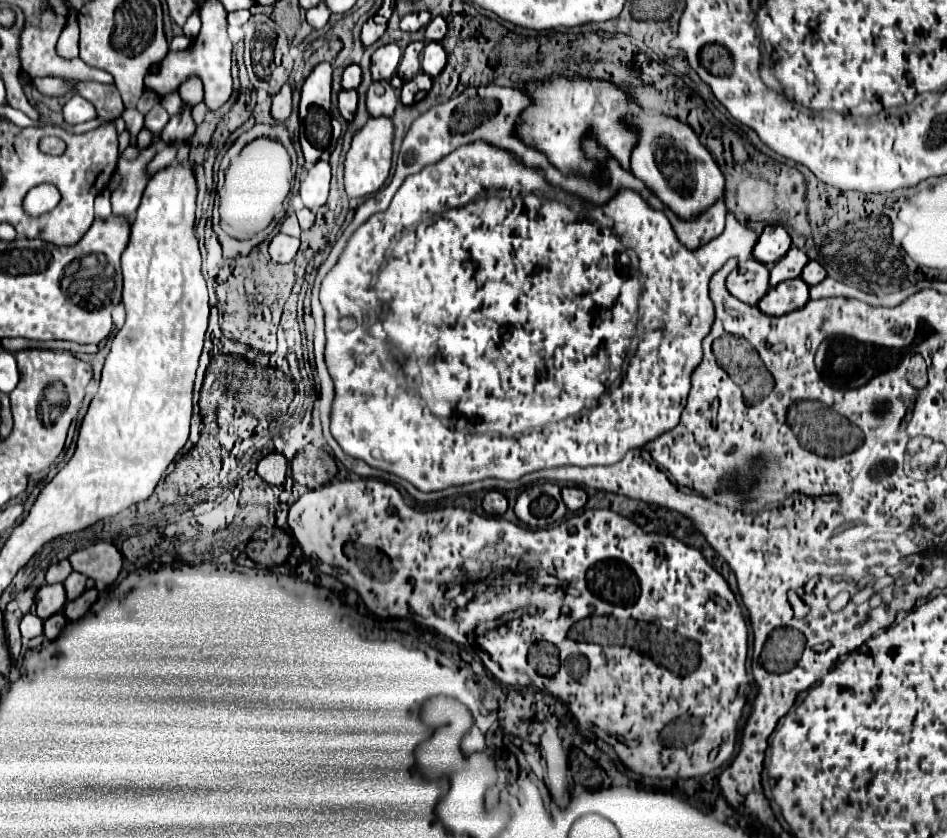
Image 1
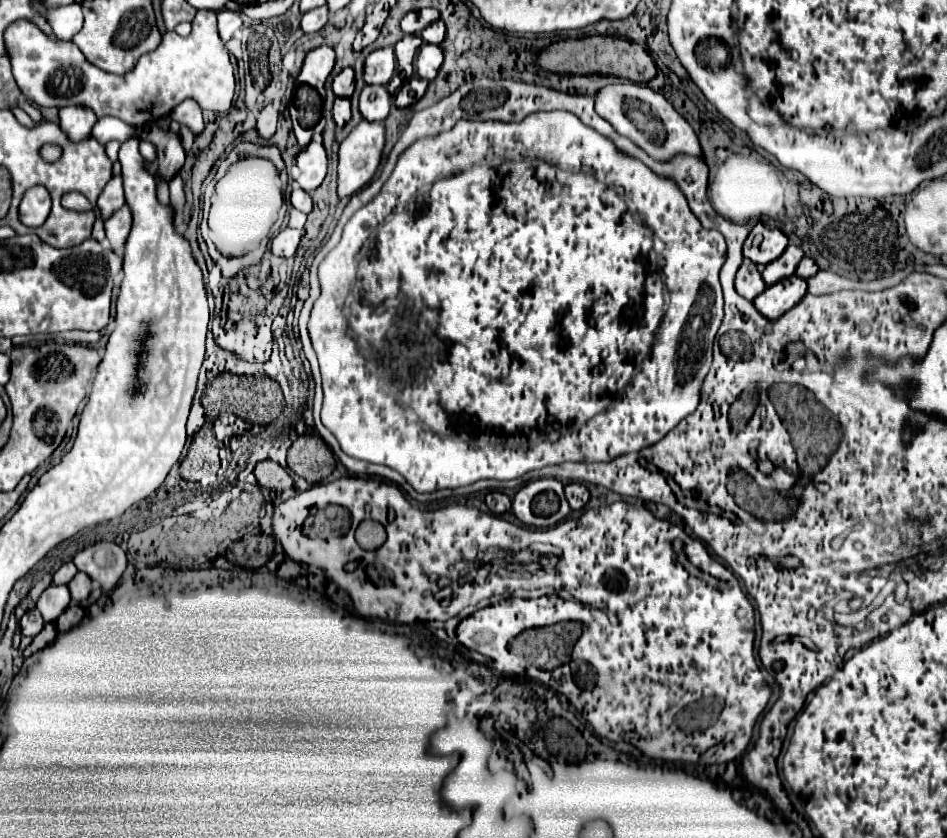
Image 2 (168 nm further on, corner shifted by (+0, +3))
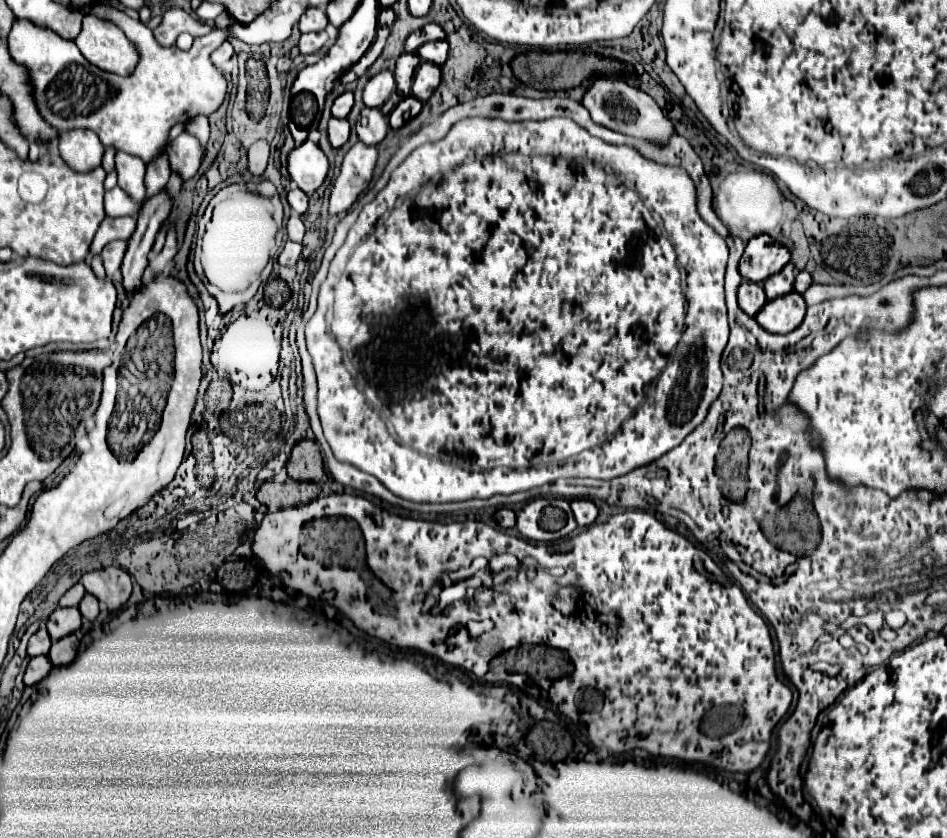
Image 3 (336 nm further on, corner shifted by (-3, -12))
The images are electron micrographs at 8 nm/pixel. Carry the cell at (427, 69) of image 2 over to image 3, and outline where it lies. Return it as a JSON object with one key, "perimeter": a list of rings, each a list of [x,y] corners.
{"perimeter":[[[421,62],[413,78],[413,96],[421,102],[427,102],[435,88],[441,82],[441,68],[433,62]]]}

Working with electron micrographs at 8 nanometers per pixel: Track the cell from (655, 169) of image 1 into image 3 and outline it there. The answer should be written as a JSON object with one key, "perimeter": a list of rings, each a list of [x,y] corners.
{"perimeter":[[[595,80],[583,96],[583,106],[589,110],[591,118],[597,124],[627,136],[649,140],[657,146],[665,146],[671,140],[671,136],[677,134],[673,122],[661,112],[657,102],[643,90],[627,84],[625,80]]]}

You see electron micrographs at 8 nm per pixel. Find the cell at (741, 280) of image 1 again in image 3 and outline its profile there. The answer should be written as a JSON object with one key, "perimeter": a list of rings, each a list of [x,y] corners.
{"perimeter":[[[749,280],[741,282],[737,296],[739,296],[739,308],[749,316],[755,316],[767,302],[763,288],[759,284],[749,282]]]}

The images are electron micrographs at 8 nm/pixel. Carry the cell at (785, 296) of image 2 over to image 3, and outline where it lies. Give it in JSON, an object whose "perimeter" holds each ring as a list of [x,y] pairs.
{"perimeter":[[[789,292],[781,298],[769,300],[765,308],[755,316],[755,320],[771,334],[793,332],[805,316],[805,300],[797,292]]]}

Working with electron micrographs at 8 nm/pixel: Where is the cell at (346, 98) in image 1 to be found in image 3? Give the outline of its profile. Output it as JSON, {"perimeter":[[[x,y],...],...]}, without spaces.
{"perimeter":[[[341,118],[329,120],[329,142],[333,148],[341,148],[349,138],[349,122]]]}

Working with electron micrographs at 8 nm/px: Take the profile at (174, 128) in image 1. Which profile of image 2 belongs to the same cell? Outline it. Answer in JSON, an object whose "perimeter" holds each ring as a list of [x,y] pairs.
{"perimeter":[[[156,123],[150,125],[142,125],[136,129],[136,135],[144,141],[150,141],[156,145],[158,149],[158,169],[156,169],[156,179],[158,181],[170,181],[172,177],[176,177],[176,173],[182,169],[184,165],[184,149],[180,139],[170,133],[170,131],[162,131],[156,127]]]}

